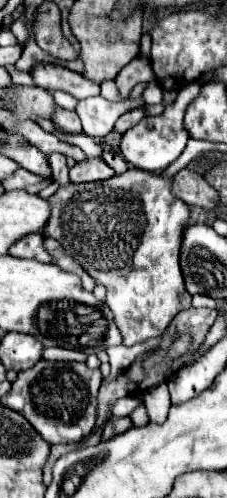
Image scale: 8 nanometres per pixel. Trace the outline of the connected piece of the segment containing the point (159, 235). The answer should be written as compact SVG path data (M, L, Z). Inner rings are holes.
M129 168L121 176L111 176L101 182L67 184L47 198L51 204L51 220L41 236L55 238L63 250L97 282L107 288L105 304L115 316L115 324L123 336L125 346L141 344L149 338L161 336L173 316L191 306L191 294L185 290L179 268L179 252L183 244L185 226L191 220L191 208L171 192L171 176L151 174ZM67 210L67 236L63 230L63 214Z

